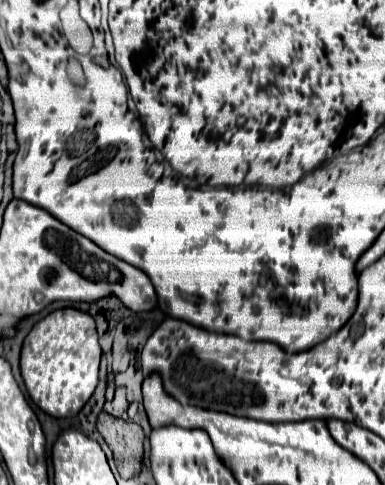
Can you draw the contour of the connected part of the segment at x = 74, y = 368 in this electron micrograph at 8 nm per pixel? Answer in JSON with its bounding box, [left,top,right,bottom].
[20,307,100,417]

